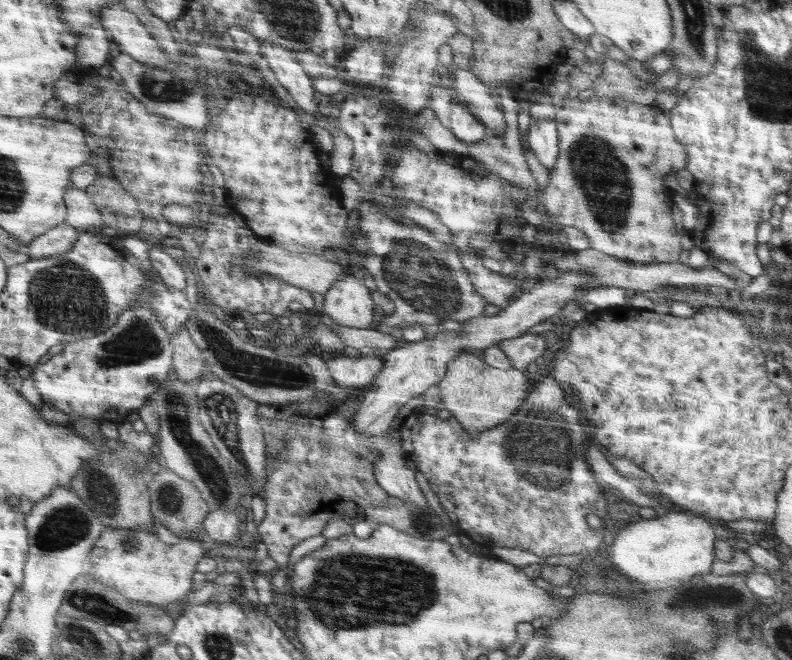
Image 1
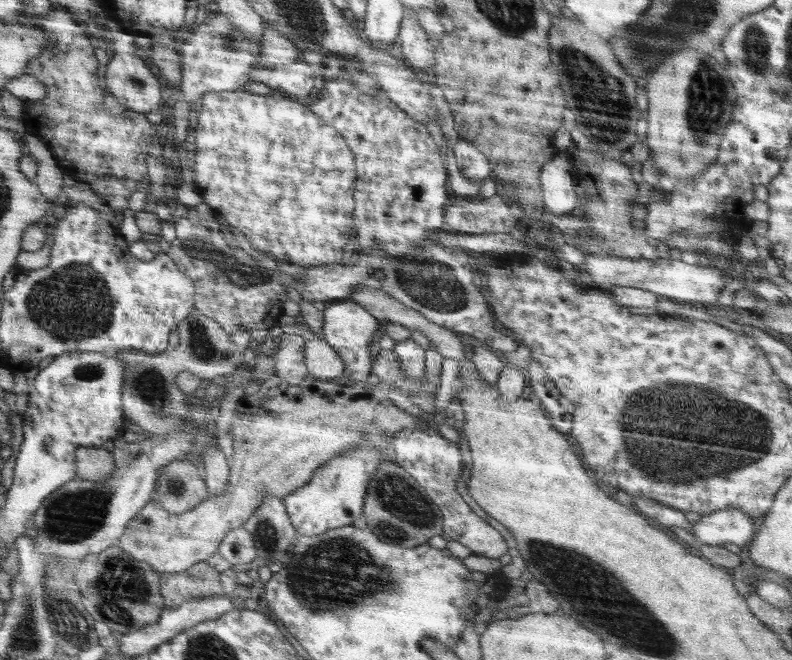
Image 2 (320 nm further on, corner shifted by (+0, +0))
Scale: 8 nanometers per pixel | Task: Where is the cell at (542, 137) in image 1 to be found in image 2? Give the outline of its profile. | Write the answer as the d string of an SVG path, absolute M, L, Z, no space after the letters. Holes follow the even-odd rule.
M560 152L541 168L541 187L545 209L556 217L572 216L578 206L578 192L570 168L567 152Z

